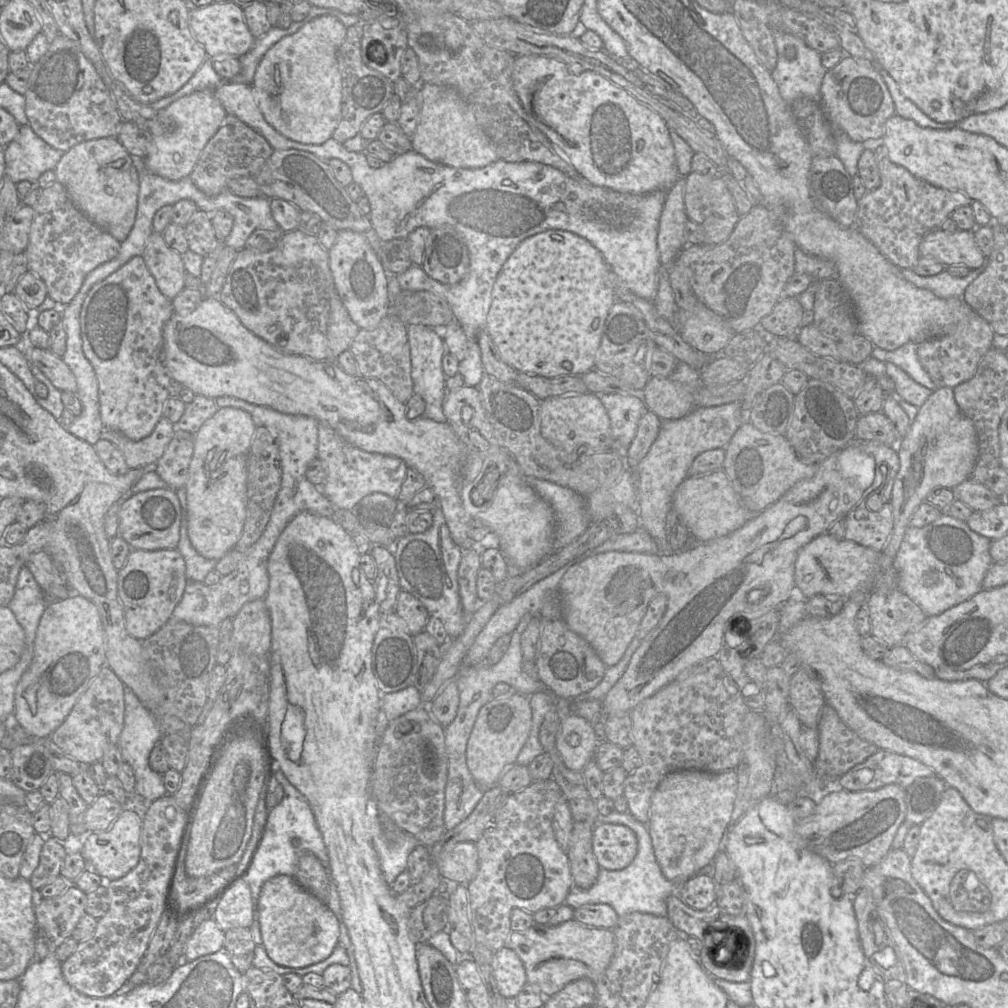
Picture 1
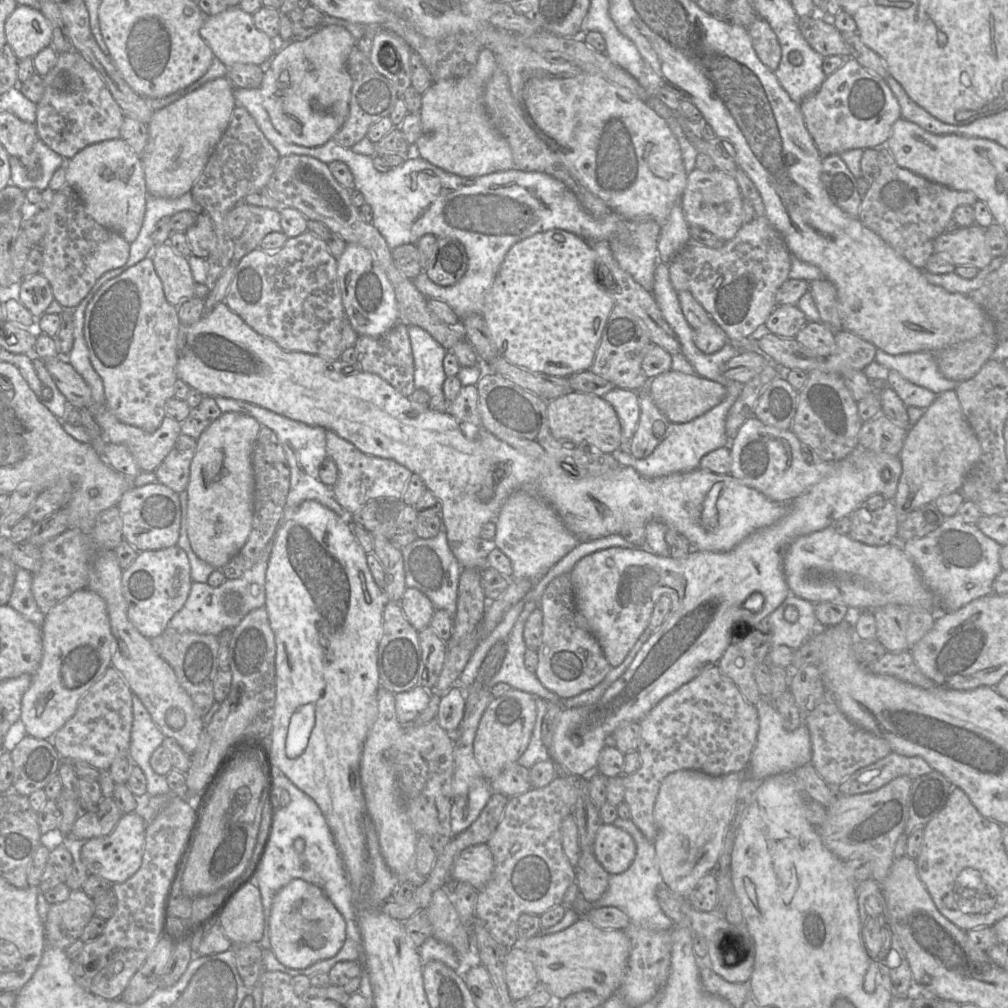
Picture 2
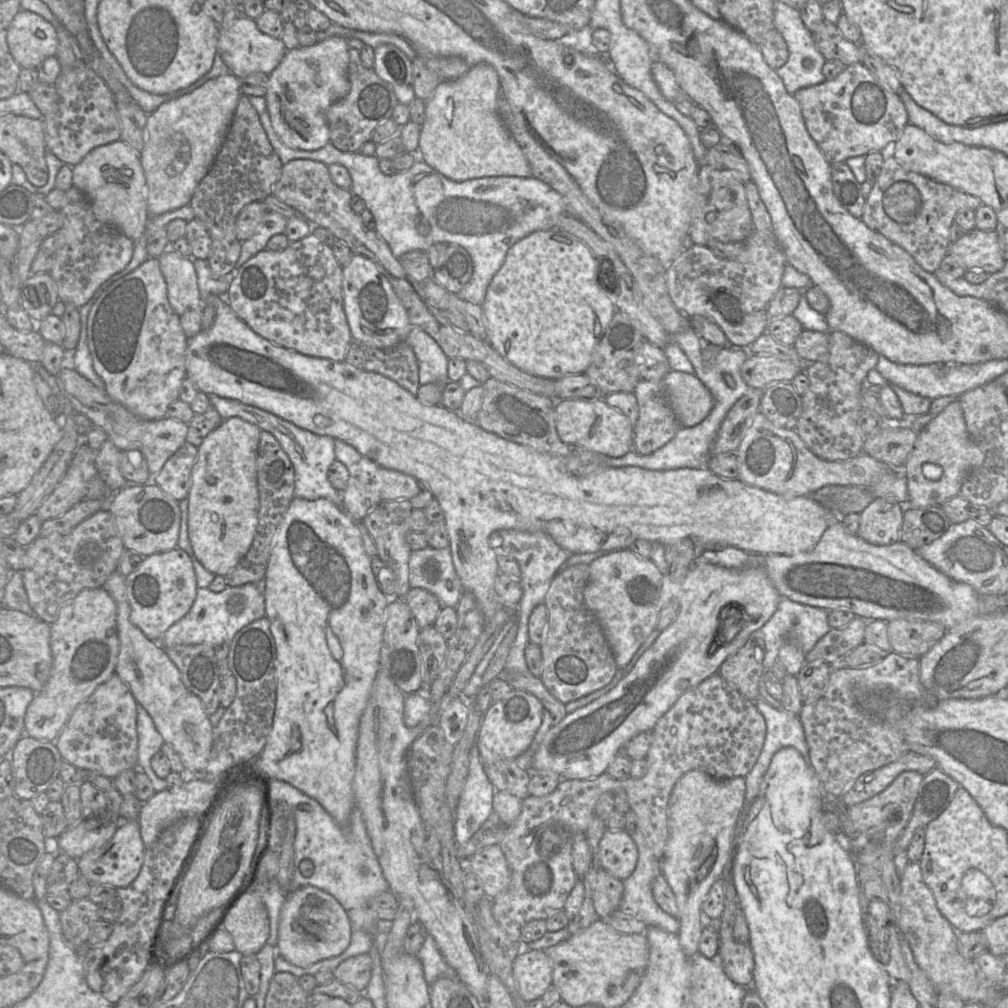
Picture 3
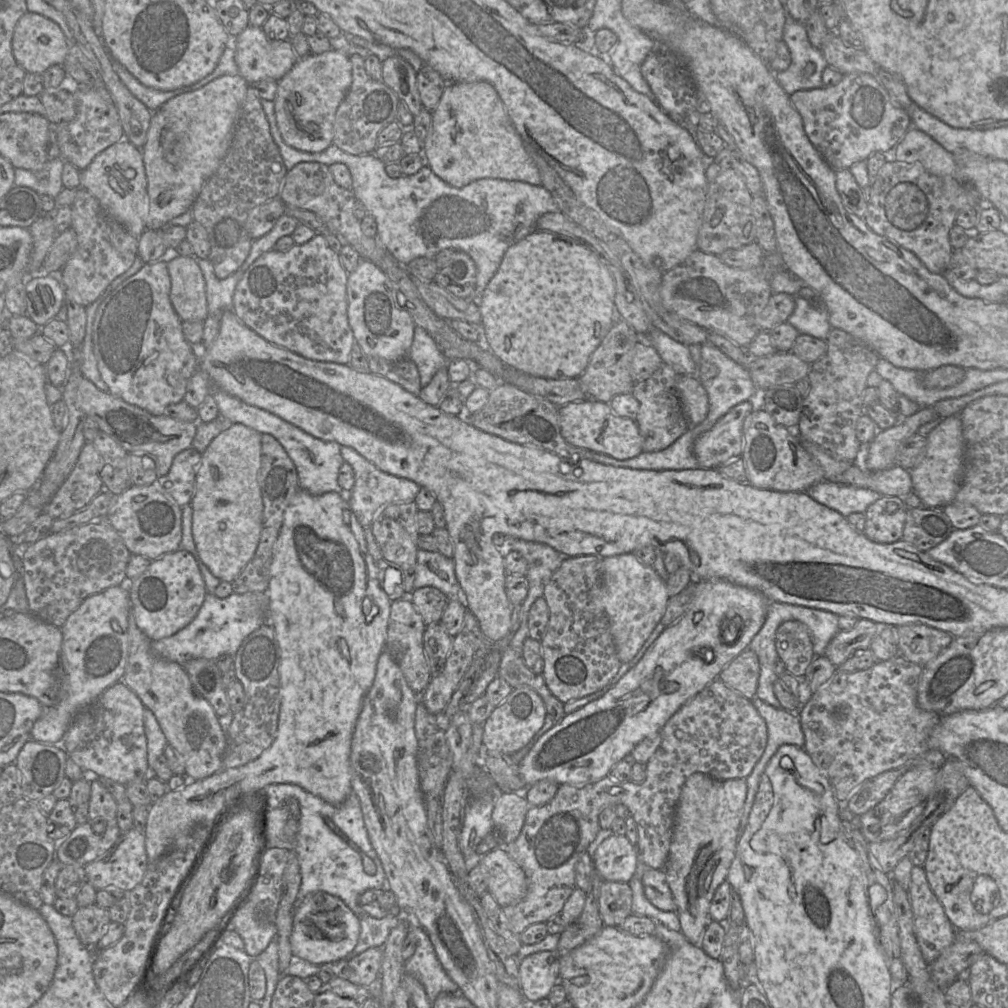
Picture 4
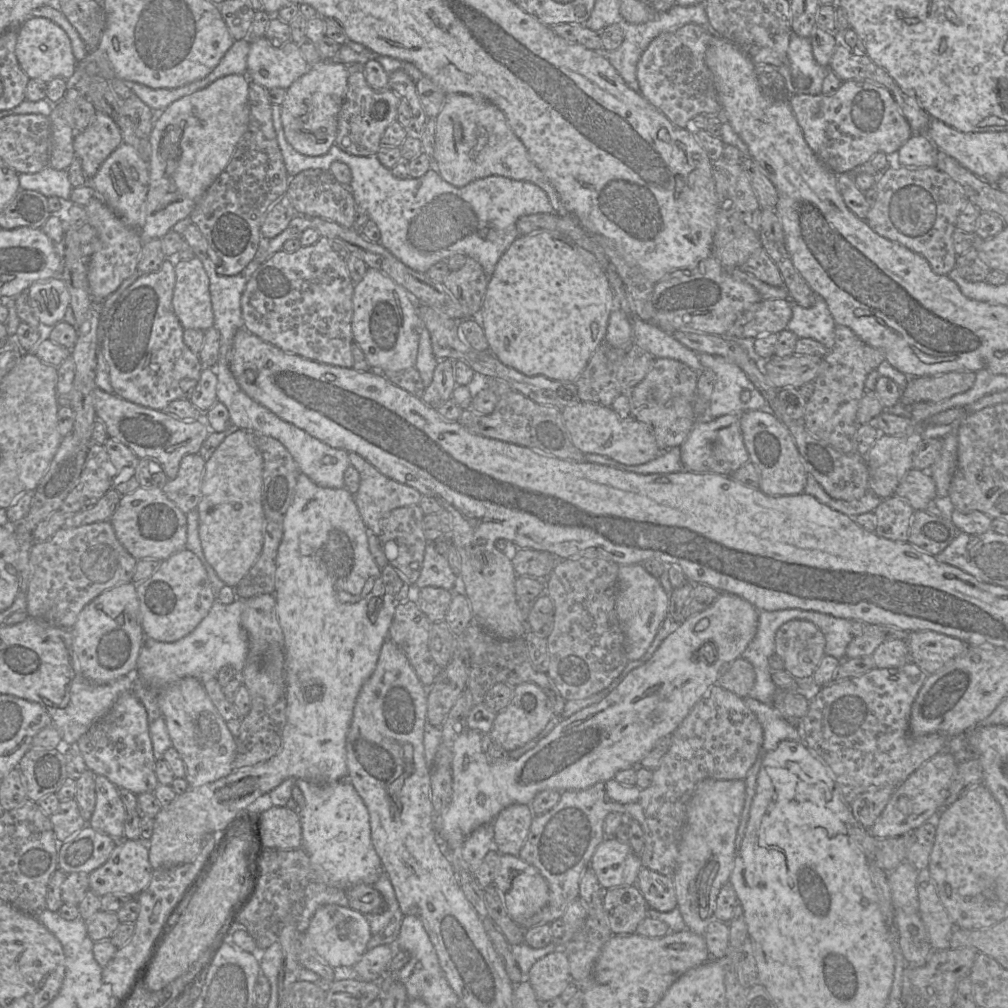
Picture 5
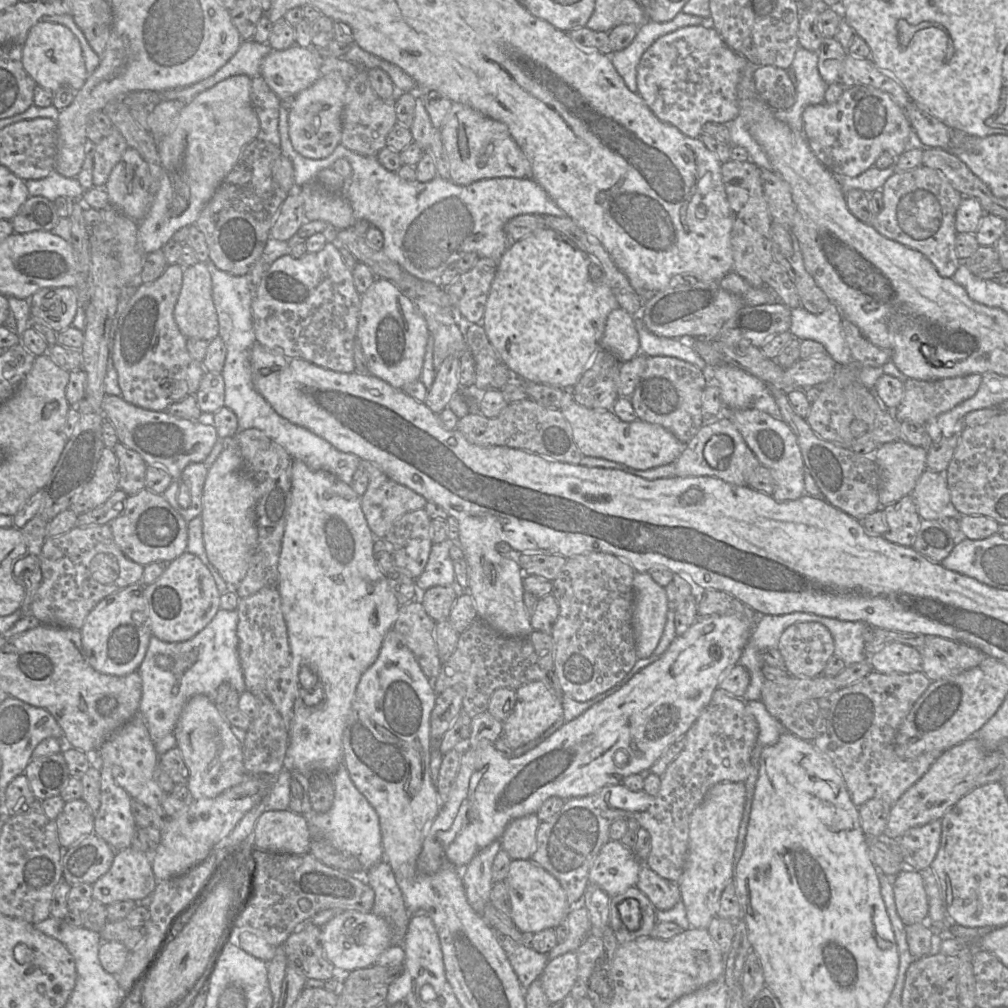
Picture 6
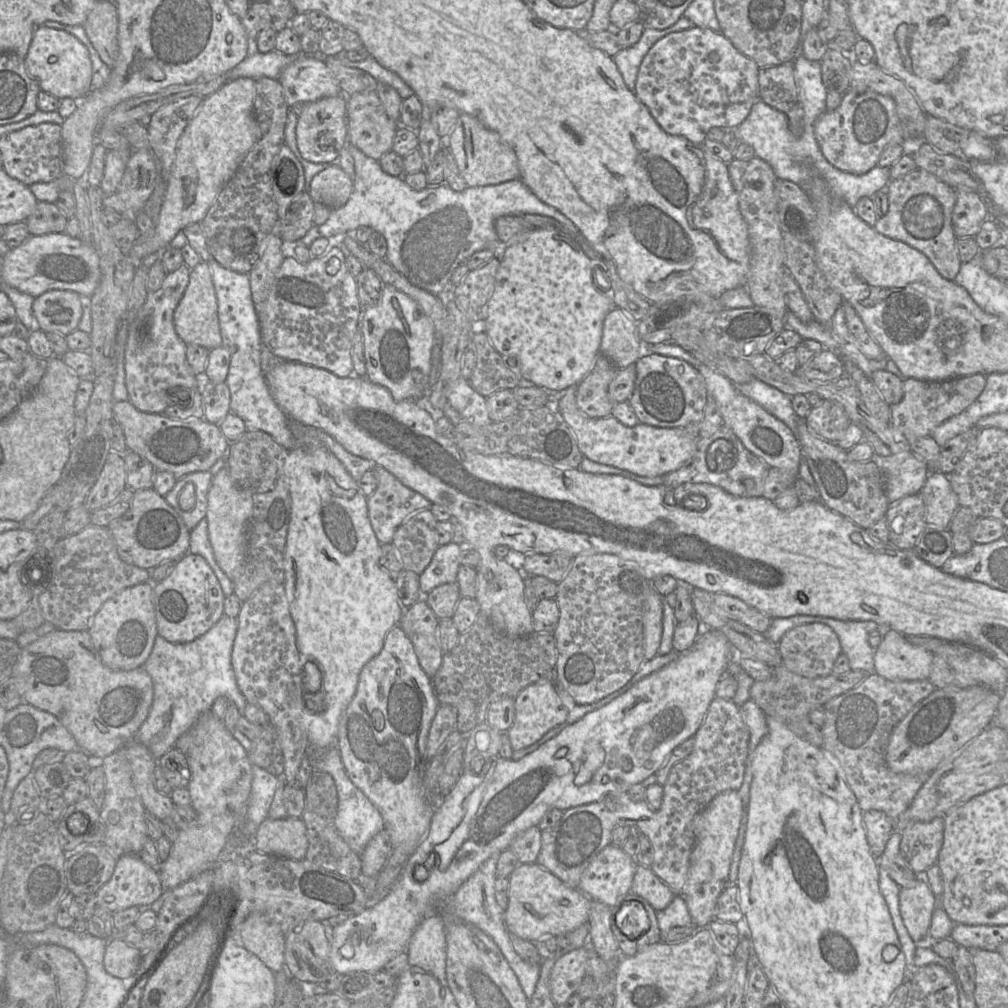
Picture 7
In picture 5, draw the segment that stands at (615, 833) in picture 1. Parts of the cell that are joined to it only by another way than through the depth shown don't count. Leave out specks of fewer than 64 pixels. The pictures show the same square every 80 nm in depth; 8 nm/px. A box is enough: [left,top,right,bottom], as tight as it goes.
[590,837,642,889]

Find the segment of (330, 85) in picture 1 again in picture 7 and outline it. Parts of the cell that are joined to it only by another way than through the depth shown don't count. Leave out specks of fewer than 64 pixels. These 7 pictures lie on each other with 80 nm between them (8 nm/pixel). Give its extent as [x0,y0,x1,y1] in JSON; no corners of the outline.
[296,94,347,163]

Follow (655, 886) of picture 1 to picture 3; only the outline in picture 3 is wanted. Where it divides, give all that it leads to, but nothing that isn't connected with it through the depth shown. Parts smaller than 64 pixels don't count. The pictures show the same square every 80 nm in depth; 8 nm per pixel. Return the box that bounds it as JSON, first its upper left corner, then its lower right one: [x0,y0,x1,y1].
[618,819,680,933]

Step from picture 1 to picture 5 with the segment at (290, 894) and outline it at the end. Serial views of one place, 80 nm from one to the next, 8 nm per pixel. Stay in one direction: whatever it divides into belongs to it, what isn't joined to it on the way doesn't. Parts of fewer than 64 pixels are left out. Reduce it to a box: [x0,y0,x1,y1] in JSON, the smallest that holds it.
[304,904,371,968]

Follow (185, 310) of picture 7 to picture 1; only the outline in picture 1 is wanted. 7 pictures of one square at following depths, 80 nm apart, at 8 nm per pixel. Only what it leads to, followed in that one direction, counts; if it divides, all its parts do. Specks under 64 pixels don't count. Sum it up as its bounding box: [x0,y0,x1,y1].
[142,234,186,300]

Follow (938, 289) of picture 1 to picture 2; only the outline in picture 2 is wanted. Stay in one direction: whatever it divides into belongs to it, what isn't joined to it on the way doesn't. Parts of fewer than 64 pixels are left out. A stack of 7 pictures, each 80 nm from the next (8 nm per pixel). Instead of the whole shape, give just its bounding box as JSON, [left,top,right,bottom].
[923,256,1003,294]

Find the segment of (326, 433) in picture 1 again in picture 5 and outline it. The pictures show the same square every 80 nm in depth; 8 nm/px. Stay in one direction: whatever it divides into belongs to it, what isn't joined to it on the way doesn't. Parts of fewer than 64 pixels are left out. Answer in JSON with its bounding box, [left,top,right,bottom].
[348,452,422,535]

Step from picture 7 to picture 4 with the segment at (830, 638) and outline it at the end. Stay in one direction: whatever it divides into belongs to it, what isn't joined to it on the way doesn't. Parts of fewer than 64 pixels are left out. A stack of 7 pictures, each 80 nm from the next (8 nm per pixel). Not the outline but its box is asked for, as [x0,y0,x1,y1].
[776,620,815,680]

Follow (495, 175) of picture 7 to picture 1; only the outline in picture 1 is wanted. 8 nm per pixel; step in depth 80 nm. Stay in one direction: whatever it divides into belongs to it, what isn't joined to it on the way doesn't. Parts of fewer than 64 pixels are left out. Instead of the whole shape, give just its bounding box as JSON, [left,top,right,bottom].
[412,83,499,168]

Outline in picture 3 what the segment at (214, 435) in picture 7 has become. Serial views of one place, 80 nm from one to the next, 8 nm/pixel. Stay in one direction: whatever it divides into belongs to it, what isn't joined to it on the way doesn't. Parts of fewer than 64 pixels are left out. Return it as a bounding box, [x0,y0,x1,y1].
[55,368,188,475]

